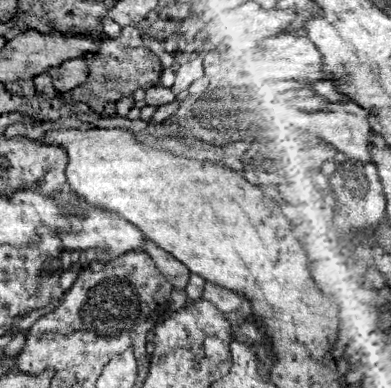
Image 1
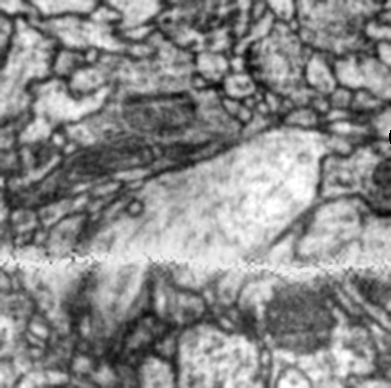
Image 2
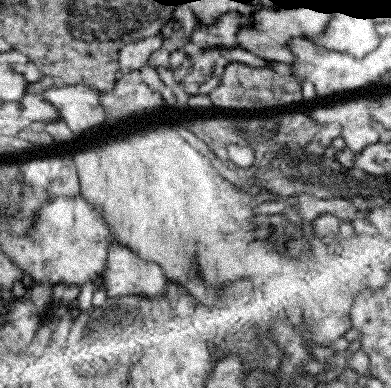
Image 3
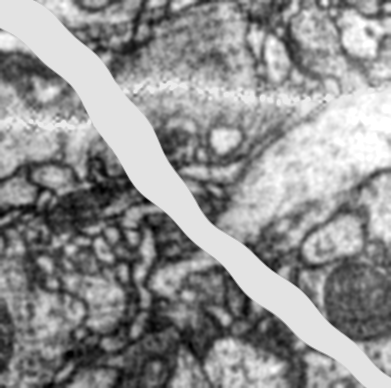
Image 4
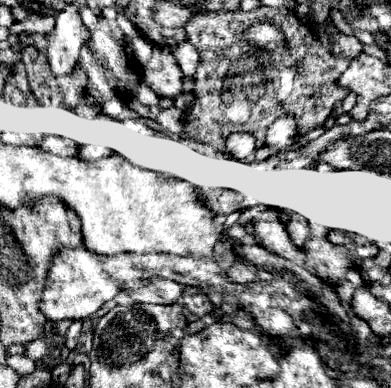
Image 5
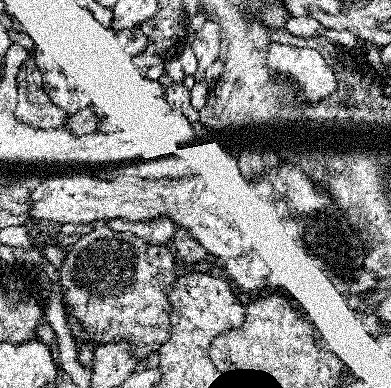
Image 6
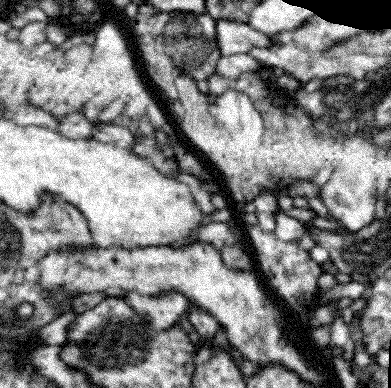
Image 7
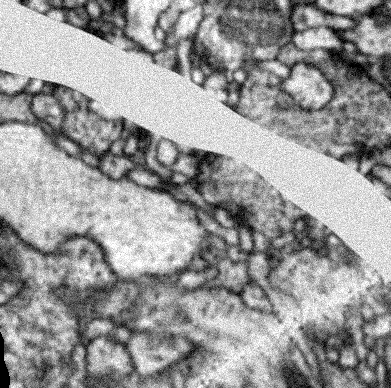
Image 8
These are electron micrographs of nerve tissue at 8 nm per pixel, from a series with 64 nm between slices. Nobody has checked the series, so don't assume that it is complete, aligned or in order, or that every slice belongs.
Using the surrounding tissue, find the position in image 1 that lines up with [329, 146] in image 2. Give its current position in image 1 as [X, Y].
[57, 140]

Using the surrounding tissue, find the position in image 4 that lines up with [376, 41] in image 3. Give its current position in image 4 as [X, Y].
[76, 3]

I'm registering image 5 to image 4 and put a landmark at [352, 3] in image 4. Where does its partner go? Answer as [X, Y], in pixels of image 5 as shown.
[59, 15]

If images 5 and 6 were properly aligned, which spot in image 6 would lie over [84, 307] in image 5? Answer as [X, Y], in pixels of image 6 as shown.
[66, 217]

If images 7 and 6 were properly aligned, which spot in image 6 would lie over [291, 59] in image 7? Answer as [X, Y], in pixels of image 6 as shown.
[372, 28]

